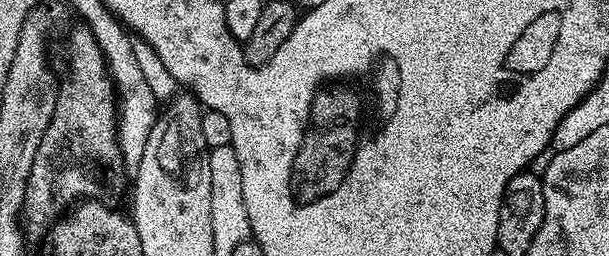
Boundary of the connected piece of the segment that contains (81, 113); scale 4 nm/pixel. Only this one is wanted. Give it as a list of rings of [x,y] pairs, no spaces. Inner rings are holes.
[[[88,27],[82,29],[74,29],[70,33],[70,42],[66,45],[66,74],[61,74],[60,84],[58,87],[58,108],[54,110],[52,119],[46,128],[46,135],[40,150],[40,159],[32,163],[32,171],[30,178],[26,184],[26,204],[22,206],[20,214],[21,220],[24,222],[24,229],[27,234],[30,233],[34,237],[38,237],[47,232],[53,226],[54,222],[59,220],[75,203],[83,199],[98,199],[106,197],[114,197],[122,188],[127,188],[128,177],[122,174],[124,170],[124,162],[122,160],[122,152],[118,146],[118,98],[114,88],[114,79],[110,76],[110,69],[106,66],[106,56],[102,53],[102,48],[96,43],[96,39],[92,35],[92,31]]]

